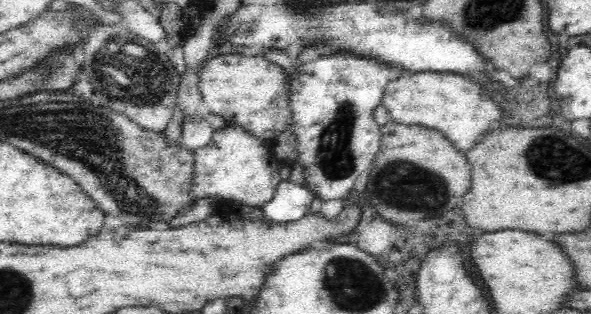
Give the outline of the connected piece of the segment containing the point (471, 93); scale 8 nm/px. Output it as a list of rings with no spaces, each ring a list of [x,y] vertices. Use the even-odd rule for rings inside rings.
[[[404,72],[387,83],[381,104],[396,123],[418,124],[444,134],[456,149],[470,149],[486,131],[502,124],[500,106],[484,97],[479,84],[452,72]]]

